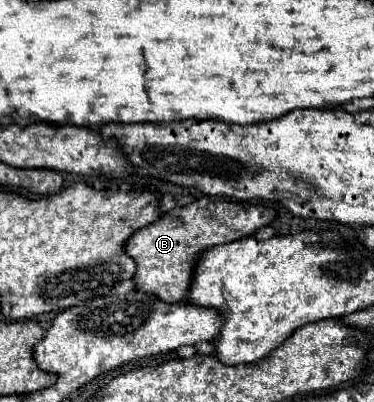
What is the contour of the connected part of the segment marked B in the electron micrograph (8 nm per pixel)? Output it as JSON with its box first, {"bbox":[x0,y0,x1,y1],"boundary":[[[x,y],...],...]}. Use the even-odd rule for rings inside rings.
{"bbox":[127,196,277,302],"boundary":[[[203,196],[171,212],[171,216],[165,212],[155,224],[141,228],[131,236],[131,240],[127,240],[127,252],[137,262],[137,274],[133,278],[137,290],[157,294],[165,302],[181,302],[187,298],[199,252],[253,236],[259,228],[271,224],[277,218],[277,210],[271,206],[231,202],[211,196]]]}

